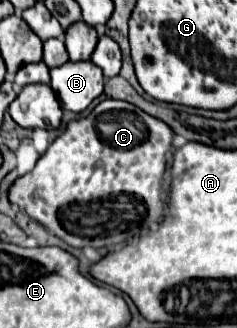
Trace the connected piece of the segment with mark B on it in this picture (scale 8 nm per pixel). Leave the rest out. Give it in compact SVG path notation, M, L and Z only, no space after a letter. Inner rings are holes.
M92 61L64 63L50 69L52 89L60 105L72 113L84 111L96 97L100 97L104 83L102 71Z

